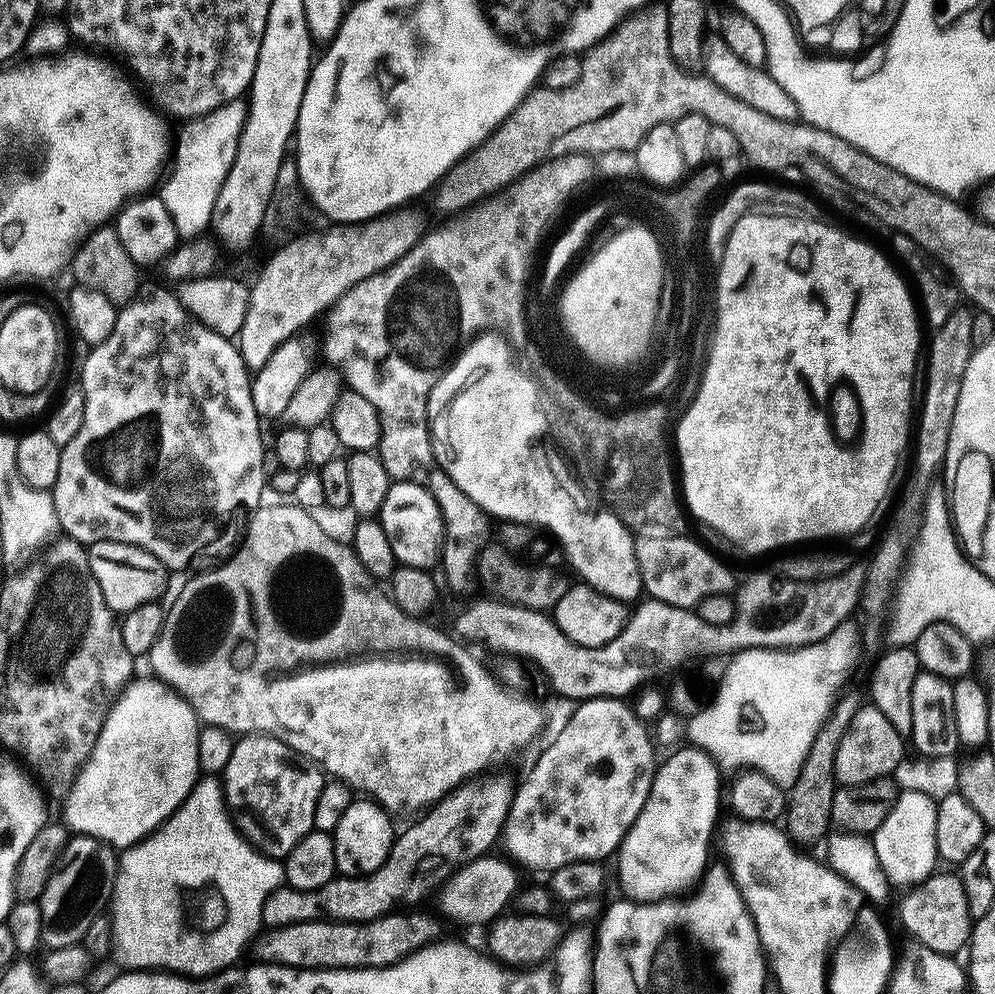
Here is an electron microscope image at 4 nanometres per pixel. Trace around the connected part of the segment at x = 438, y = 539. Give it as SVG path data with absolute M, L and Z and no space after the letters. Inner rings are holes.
M392 482L388 485L388 493L382 502L378 513L382 530L386 530L386 538L390 538L390 550L394 550L397 561L401 565L414 566L415 568L433 567L432 563L439 561L446 539L444 534L444 519L442 518L434 498L423 484L410 484L407 482Z

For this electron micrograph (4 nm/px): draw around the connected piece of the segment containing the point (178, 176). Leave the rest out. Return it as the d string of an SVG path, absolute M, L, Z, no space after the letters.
M237 98L224 104L223 109L215 108L197 119L187 121L179 132L172 170L160 190L160 197L181 237L199 235L205 229L203 227L211 223L222 182L237 156L237 144L247 116L247 101Z

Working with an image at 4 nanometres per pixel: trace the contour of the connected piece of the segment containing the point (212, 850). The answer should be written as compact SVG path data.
M200 778L188 797L178 806L178 810L168 817L156 831L139 840L131 848L123 849L118 860L116 885L110 897L110 917L112 922L112 943L114 956L117 956L128 970L163 970L168 974L179 974L189 978L203 978L222 972L237 963L236 960L244 952L244 947L257 939L262 928L262 906L266 898L285 883L284 869L279 859L266 856L248 843L243 831L234 823L230 809L224 798L221 781L216 778Z

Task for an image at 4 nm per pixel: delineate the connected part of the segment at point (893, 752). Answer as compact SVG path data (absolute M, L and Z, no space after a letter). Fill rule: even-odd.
M860 706L847 726L846 732L842 734L841 742L838 743L835 779L841 785L847 786L891 777L906 758L904 746L906 748L906 740L899 736L898 731L880 709Z

